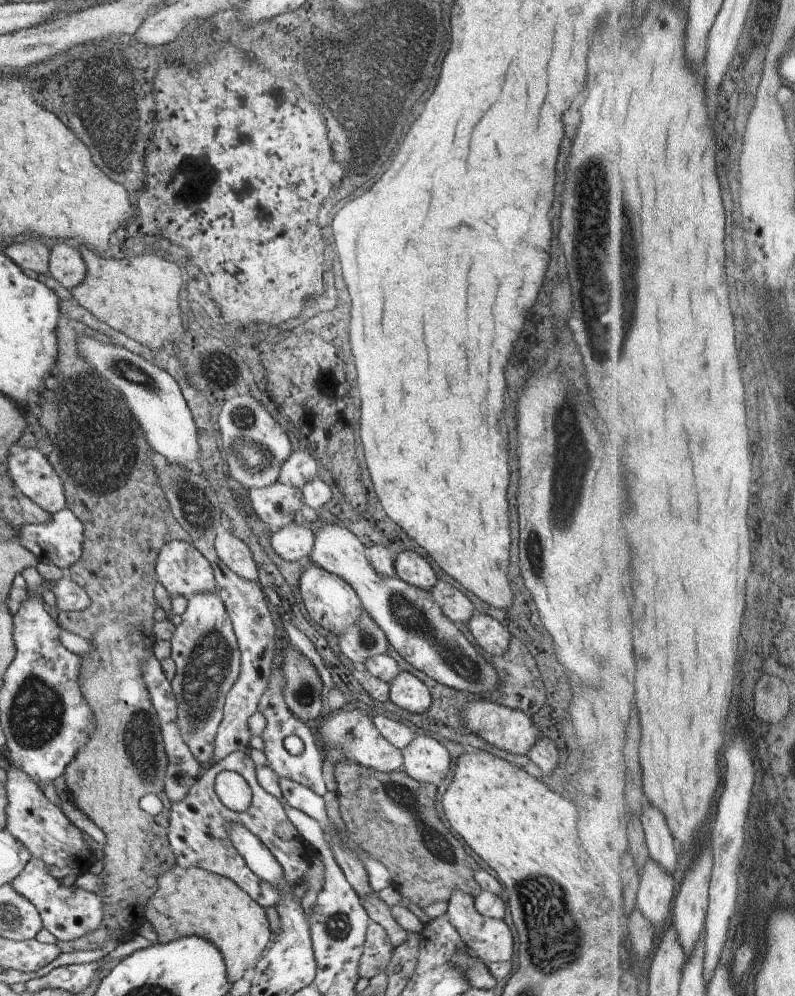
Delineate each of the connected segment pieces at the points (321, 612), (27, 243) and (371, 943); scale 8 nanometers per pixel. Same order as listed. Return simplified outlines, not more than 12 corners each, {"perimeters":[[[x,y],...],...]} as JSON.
{"perimeters":[[[313,565],[298,588],[314,622],[337,636],[363,606],[351,584]],[[37,237],[6,247],[24,272],[49,273],[49,249]],[[368,925],[359,978],[386,970],[394,949],[386,930]]]}

